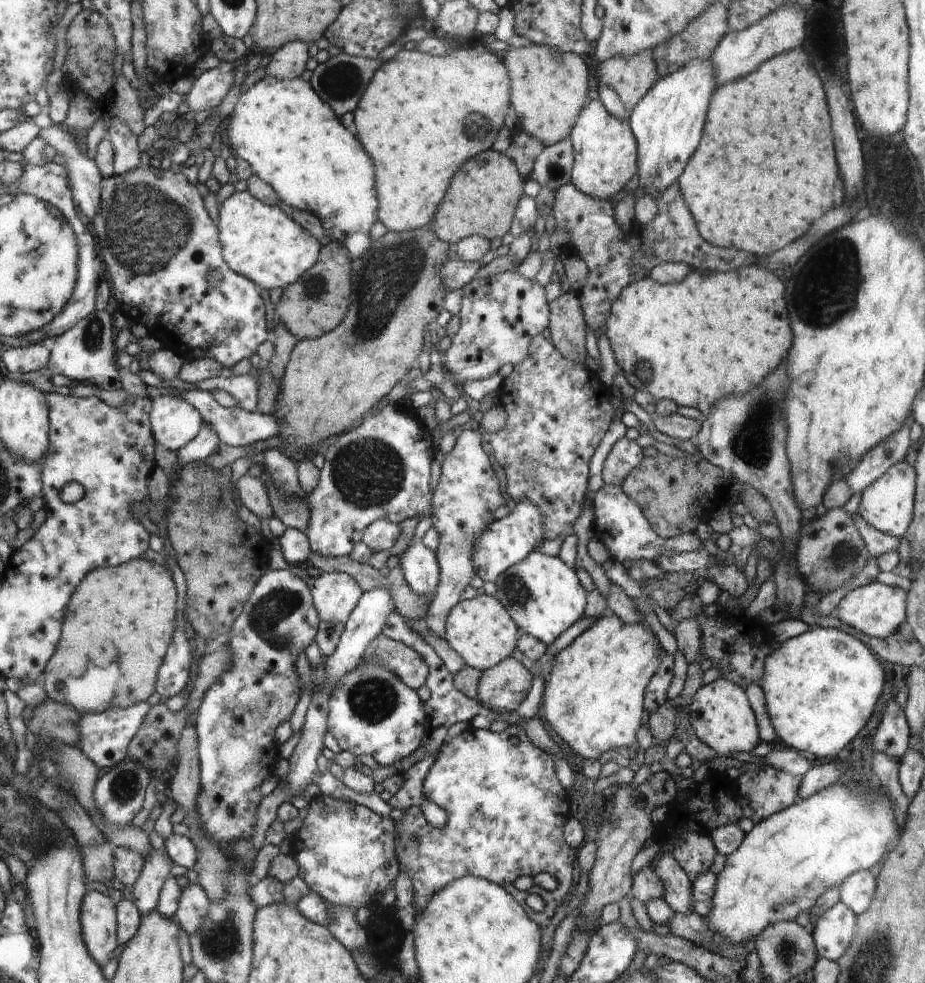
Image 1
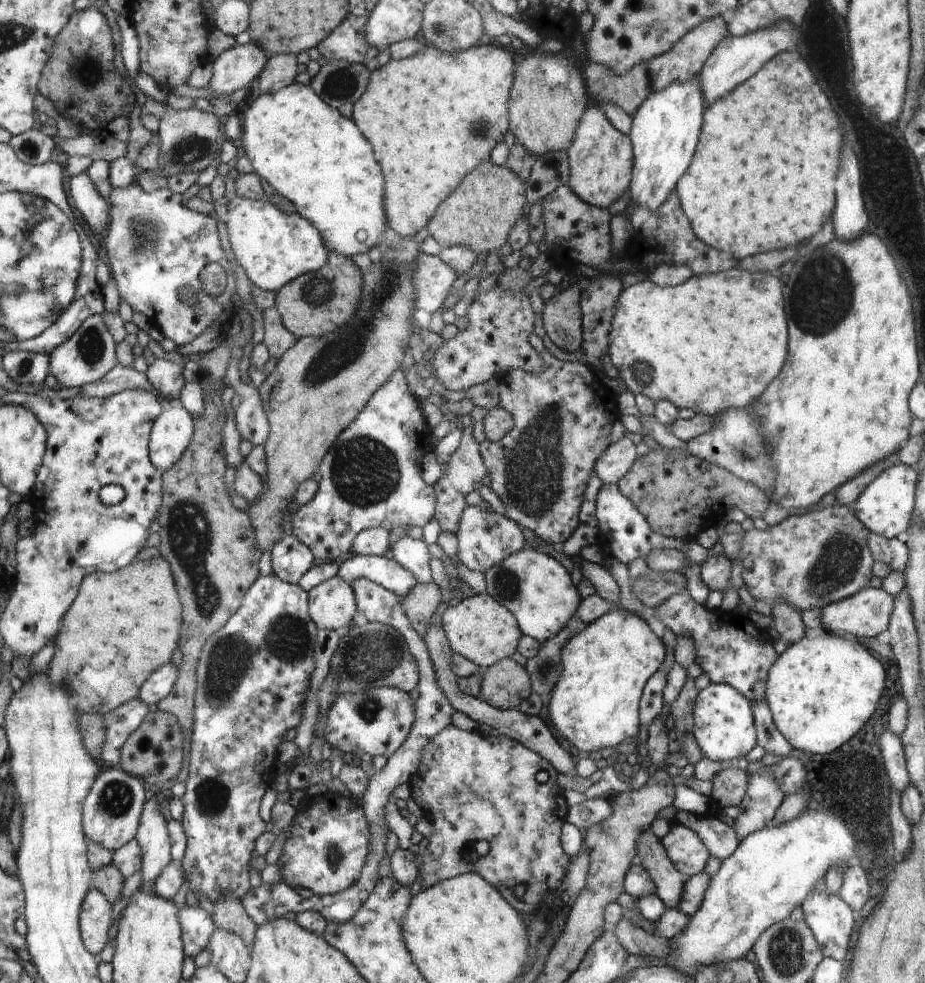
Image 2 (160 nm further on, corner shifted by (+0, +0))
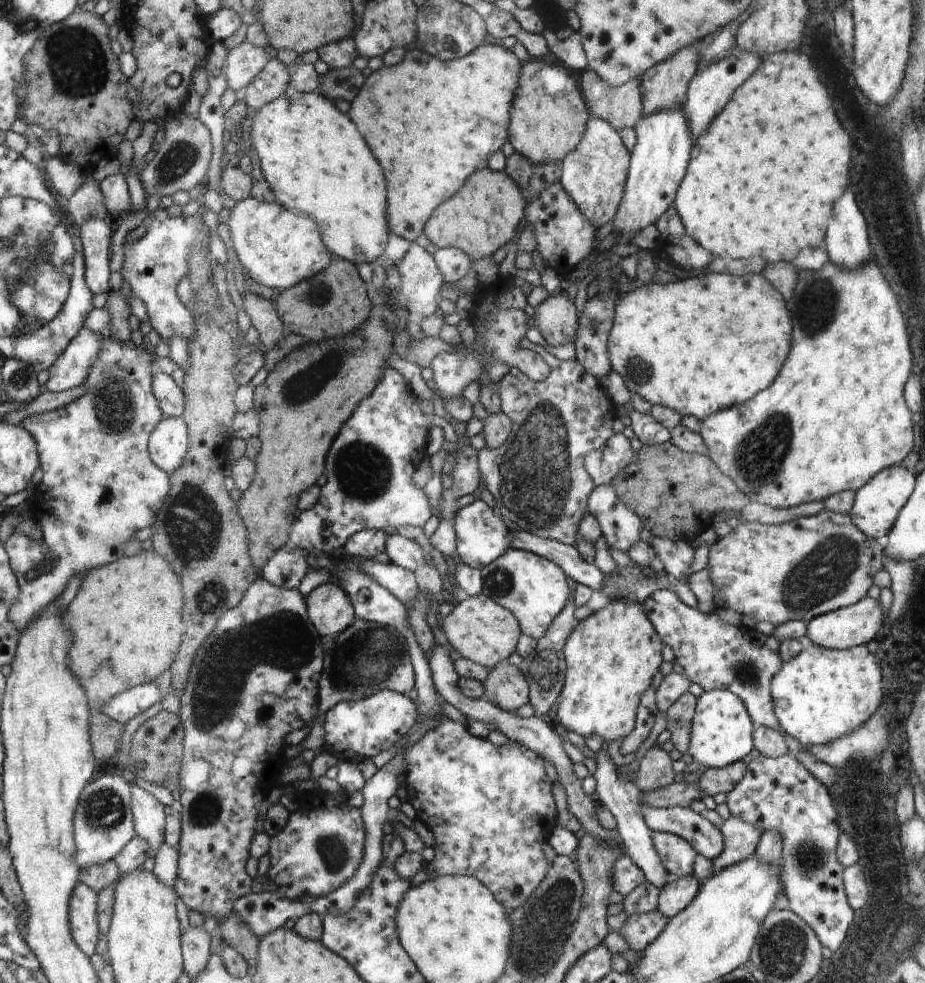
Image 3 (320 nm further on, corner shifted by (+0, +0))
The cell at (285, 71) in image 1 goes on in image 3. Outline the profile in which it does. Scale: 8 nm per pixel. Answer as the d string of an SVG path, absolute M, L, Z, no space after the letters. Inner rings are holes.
M271 53L266 66L246 87L247 106L259 111L262 106L278 98L288 88L291 79L287 66Z

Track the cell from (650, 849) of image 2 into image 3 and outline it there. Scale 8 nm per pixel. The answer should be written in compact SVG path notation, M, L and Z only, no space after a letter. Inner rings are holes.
M599 749L596 751L594 762L596 762L596 771L593 774L594 780L596 780L594 797L597 803L604 805L613 814L617 822L615 829L621 836L632 862L635 862L636 866L642 869L648 882L651 882L661 890L671 877L652 844L652 831L649 829L649 826L646 826L642 816L640 816L640 792L634 785L635 781L624 780L618 777L618 767L614 764L606 750Z

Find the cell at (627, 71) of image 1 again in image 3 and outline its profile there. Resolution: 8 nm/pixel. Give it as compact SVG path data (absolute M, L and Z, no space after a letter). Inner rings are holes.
M589 69L579 75L579 81L590 116L609 121L618 134L622 129L633 128L643 116L640 79L633 79L619 87L611 87Z

